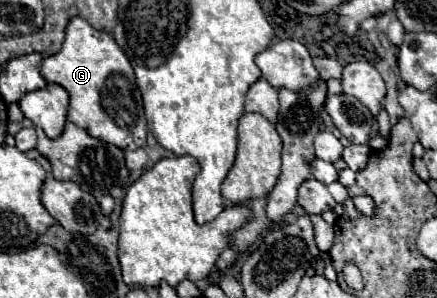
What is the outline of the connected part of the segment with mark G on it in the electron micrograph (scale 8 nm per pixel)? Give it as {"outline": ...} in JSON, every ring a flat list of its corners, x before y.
{"outline":[[73,17,65,29,61,51,43,59,41,75,45,81,57,83,69,93,67,119,85,129,91,137,121,149,139,149,145,145,147,121,141,93,135,85,135,73,109,33,93,29,81,17]]}

